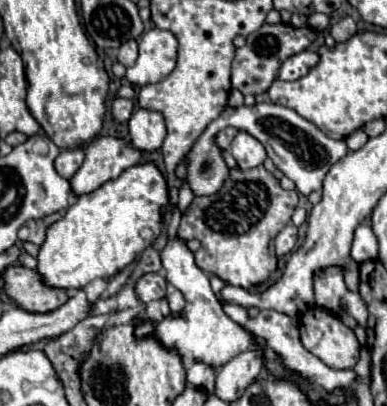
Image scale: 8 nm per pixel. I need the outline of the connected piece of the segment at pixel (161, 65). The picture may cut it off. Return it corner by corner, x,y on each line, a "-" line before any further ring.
161,28
143,32
139,40
139,58
127,68
127,80
137,86
153,84
167,78
177,62
177,38

